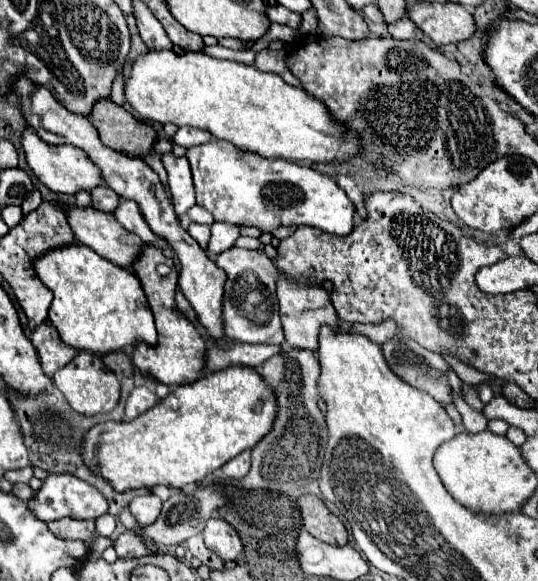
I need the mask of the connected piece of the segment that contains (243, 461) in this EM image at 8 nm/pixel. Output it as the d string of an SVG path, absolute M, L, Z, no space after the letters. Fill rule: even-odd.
M243 451L241 455L237 455L237 457L233 457L231 461L227 461L227 463L221 467L221 471L223 471L227 477L231 477L231 479L241 479L241 477L247 475L249 467L251 467L251 453L249 453L249 451Z

